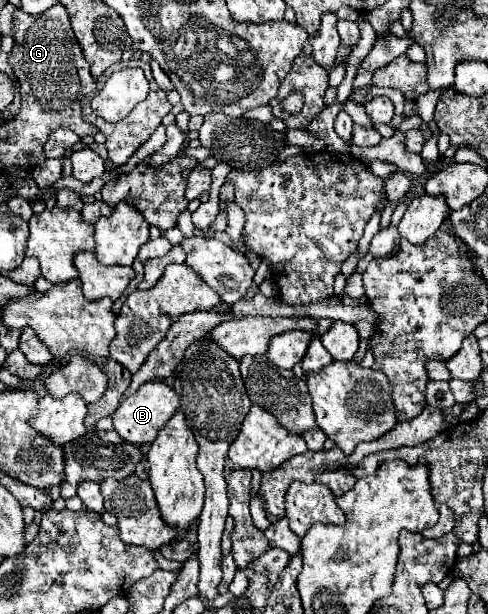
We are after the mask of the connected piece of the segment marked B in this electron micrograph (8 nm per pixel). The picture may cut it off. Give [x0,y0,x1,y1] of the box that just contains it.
[112,380,180,444]

